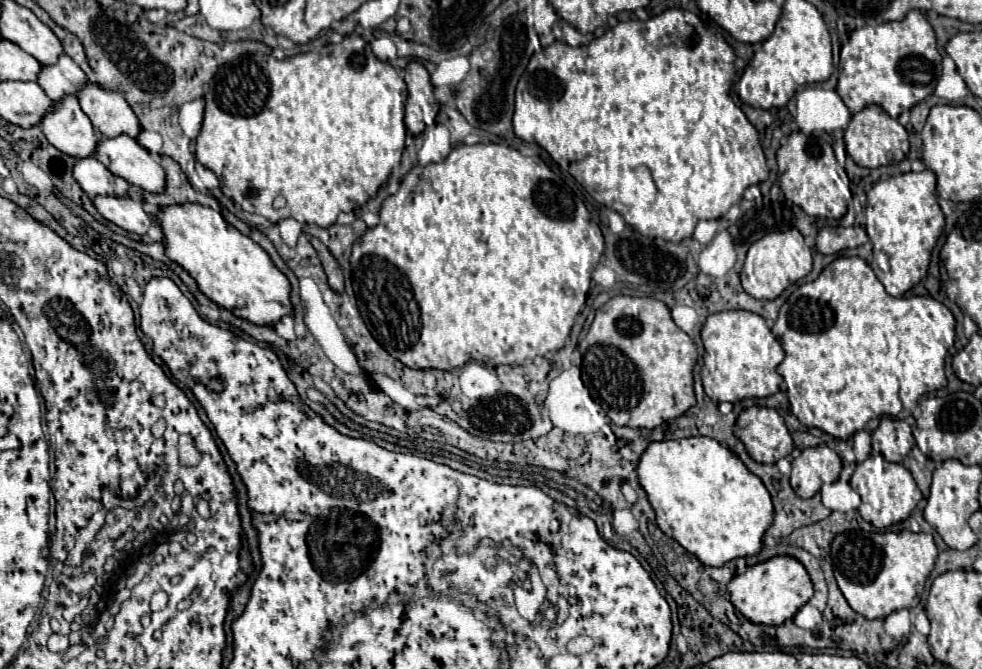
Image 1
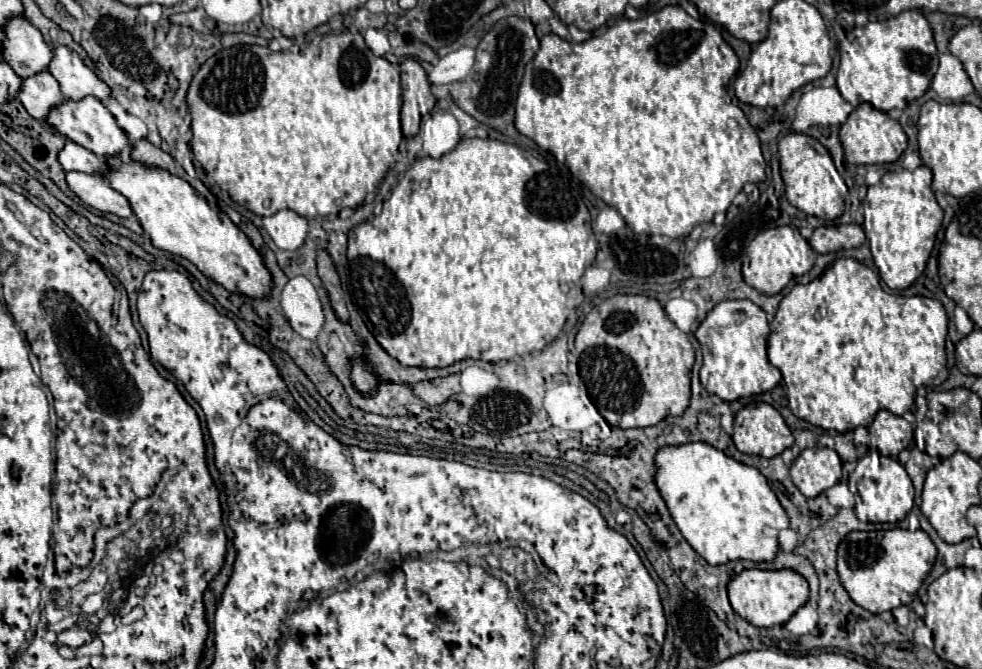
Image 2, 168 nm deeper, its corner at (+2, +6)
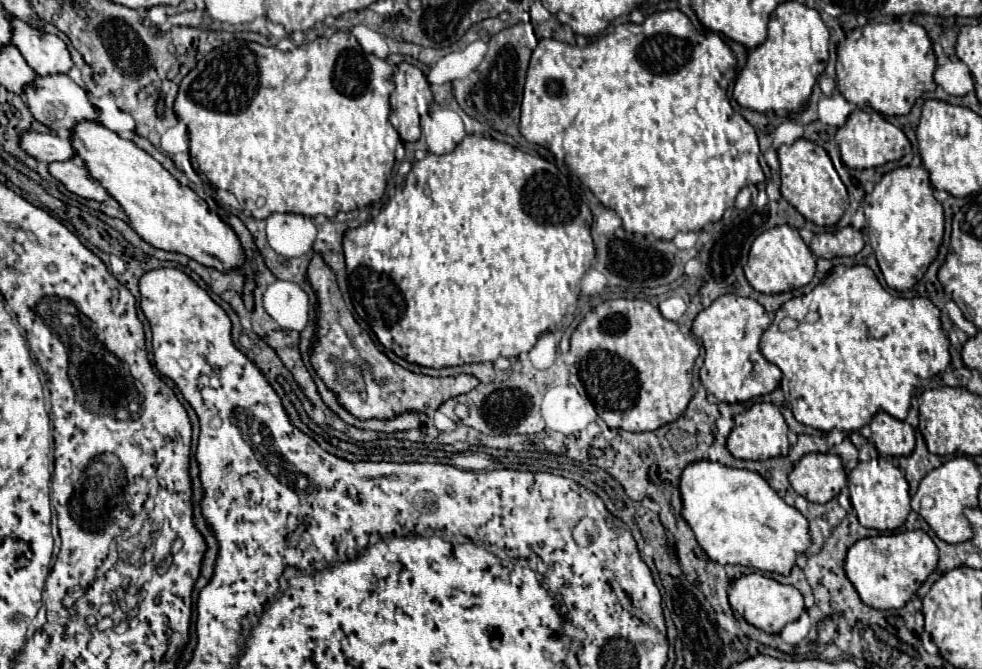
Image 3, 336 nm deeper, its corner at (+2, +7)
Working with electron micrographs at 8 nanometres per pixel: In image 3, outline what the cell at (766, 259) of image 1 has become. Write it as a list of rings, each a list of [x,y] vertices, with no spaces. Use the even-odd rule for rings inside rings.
[[[789,225],[773,227],[761,233],[749,251],[749,261],[745,267],[745,277],[749,285],[759,293],[783,293],[789,289],[799,289],[807,285],[815,275],[815,259],[811,249],[801,239],[799,231]]]

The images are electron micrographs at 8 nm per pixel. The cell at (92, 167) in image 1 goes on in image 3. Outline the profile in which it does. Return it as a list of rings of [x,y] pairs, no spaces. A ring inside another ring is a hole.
[[[25,133],[21,137],[21,147],[35,157],[37,161],[43,163],[53,163],[53,161],[69,161],[73,159],[73,143],[69,137],[59,137],[59,135],[43,135],[43,133]]]

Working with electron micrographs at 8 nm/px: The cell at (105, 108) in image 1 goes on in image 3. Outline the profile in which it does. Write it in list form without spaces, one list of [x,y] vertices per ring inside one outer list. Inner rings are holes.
[[[13,19],[13,43],[39,75],[65,75],[75,67],[67,45],[49,33],[41,33]]]

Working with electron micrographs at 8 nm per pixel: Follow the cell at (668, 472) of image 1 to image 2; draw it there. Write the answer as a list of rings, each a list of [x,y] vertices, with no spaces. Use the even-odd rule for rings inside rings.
[[[691,442],[683,446],[665,446],[657,452],[657,474],[655,482],[657,488],[677,522],[685,540],[711,564],[725,564],[731,560],[749,560],[749,562],[771,562],[779,552],[779,534],[781,530],[789,528],[789,516],[779,504],[775,492],[769,488],[765,476],[757,472],[757,468],[745,466],[721,450],[705,444],[705,442]]]

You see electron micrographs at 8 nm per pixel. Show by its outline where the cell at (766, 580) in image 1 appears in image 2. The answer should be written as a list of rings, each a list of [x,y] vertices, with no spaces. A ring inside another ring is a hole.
[[[743,570],[739,576],[735,576],[729,586],[729,602],[741,618],[745,618],[749,624],[759,628],[771,628],[775,624],[785,624],[797,608],[801,608],[809,598],[809,586],[803,576],[799,576],[793,570]]]

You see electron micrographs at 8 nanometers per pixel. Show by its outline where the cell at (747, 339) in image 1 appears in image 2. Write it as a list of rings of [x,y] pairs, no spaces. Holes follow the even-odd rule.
[[[751,300],[719,302],[695,330],[695,338],[699,340],[703,352],[703,388],[725,402],[733,402],[753,394],[763,394],[775,388],[781,382],[781,372],[767,360],[769,332],[771,330],[765,312]]]

